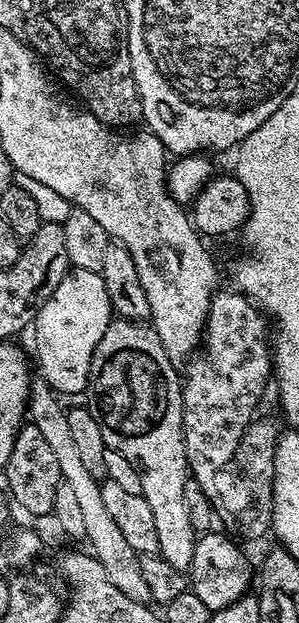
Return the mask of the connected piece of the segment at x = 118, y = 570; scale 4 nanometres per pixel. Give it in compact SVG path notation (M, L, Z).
M36 377L31 383L27 396L30 425L43 433L45 441L53 451L53 456L57 459L60 479L65 484L69 484L69 488L73 488L85 523L86 545L91 545L90 553L99 561L101 568L105 568L105 576L109 576L109 580L113 580L113 584L117 584L117 588L121 588L121 592L125 592L125 596L129 596L134 602L150 603L149 588L146 587L145 579L141 576L140 555L126 542L121 528L117 528L117 523L111 519L110 513L105 508L101 500L100 479L89 476L88 470L85 469L85 464L77 452L77 444L73 441L73 431L69 428L67 410L59 402L62 402L60 395L51 389L44 378Z

